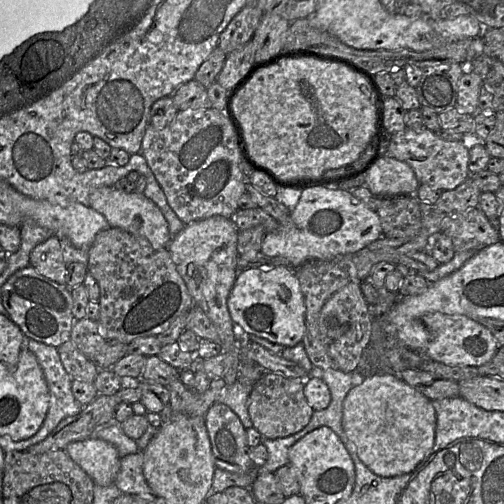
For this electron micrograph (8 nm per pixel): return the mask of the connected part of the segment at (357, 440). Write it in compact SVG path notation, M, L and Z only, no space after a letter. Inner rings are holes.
M373 373L354 386L343 402L343 430L356 446L358 457L376 475L396 477L416 470L435 444L436 413L432 401L393 373Z

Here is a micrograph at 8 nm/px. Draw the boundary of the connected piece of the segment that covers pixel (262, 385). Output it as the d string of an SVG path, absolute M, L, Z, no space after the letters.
M266 373L252 386L248 398L248 413L253 427L264 438L277 439L291 436L311 420L314 410L304 395L305 381L286 377L279 373Z

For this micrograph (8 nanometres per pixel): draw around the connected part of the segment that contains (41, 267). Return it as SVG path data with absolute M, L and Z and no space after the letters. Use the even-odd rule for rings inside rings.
M52 235L34 247L30 253L30 266L58 284L66 285L67 283L67 264L57 236Z

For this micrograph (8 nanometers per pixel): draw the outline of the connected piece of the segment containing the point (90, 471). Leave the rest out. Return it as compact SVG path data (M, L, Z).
M90 438L68 444L65 451L96 485L108 486L115 483L121 458L110 443Z

